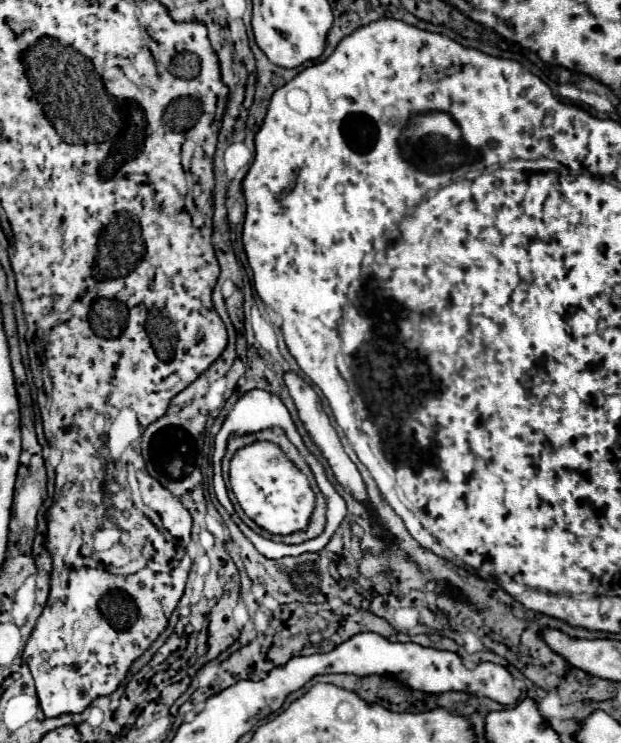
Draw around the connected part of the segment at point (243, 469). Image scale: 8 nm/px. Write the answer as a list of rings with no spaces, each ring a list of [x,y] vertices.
[[[255,441],[235,451],[229,477],[231,489],[241,509],[259,527],[273,535],[291,535],[307,529],[315,509],[315,493],[307,475],[291,463],[291,459],[281,451],[279,445],[271,441]]]

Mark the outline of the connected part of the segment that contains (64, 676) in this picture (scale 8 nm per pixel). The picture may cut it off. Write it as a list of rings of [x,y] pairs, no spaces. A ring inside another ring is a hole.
[[[185,551],[179,565],[167,573],[143,567],[131,577],[119,577],[105,569],[71,567],[67,577],[51,579],[49,601],[23,651],[47,717],[81,713],[95,697],[117,689],[131,663],[167,627],[184,593],[189,569],[191,559]]]

